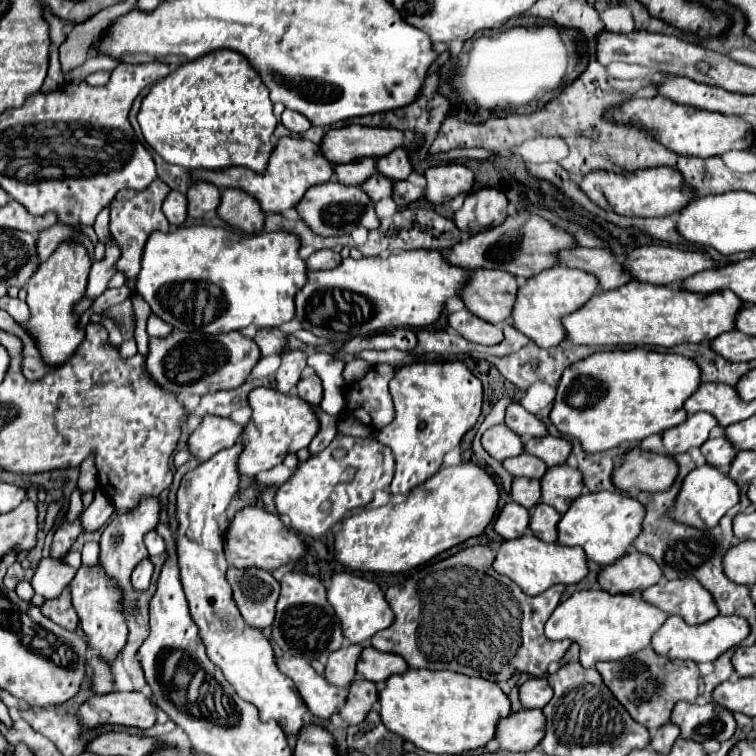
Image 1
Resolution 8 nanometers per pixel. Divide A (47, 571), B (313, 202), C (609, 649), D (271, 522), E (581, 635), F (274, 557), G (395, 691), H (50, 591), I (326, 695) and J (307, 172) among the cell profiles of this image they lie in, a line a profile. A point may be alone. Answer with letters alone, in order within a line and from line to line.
A H
B
C E
D F
G
I
J

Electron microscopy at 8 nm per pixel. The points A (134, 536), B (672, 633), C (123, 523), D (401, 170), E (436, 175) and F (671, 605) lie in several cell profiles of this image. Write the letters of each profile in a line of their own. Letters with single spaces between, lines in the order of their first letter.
A C
B
D
E
F

